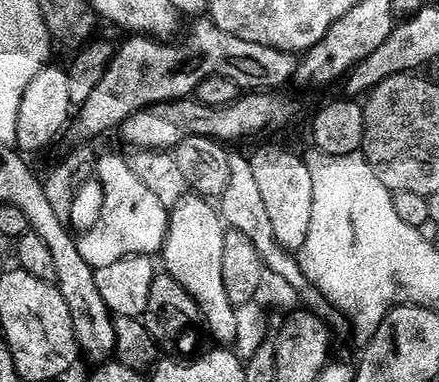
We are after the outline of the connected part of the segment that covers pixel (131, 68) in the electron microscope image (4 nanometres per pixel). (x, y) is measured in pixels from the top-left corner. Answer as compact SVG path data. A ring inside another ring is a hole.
M195 20L191 31L184 36L183 42L175 40L156 40L151 36L131 36L127 43L115 51L111 66L105 72L105 80L97 84L93 96L85 100L85 104L78 111L77 122L87 134L103 134L106 130L122 127L127 119L132 118L139 110L146 110L148 106L157 106L161 102L177 102L187 100L194 95L201 84L201 80L212 78L214 74L225 76L233 80L247 92L275 92L288 81L294 79L297 69L297 58L294 53L285 50L274 50L261 44L249 44L249 40L241 40L221 28L217 28L210 20Z

